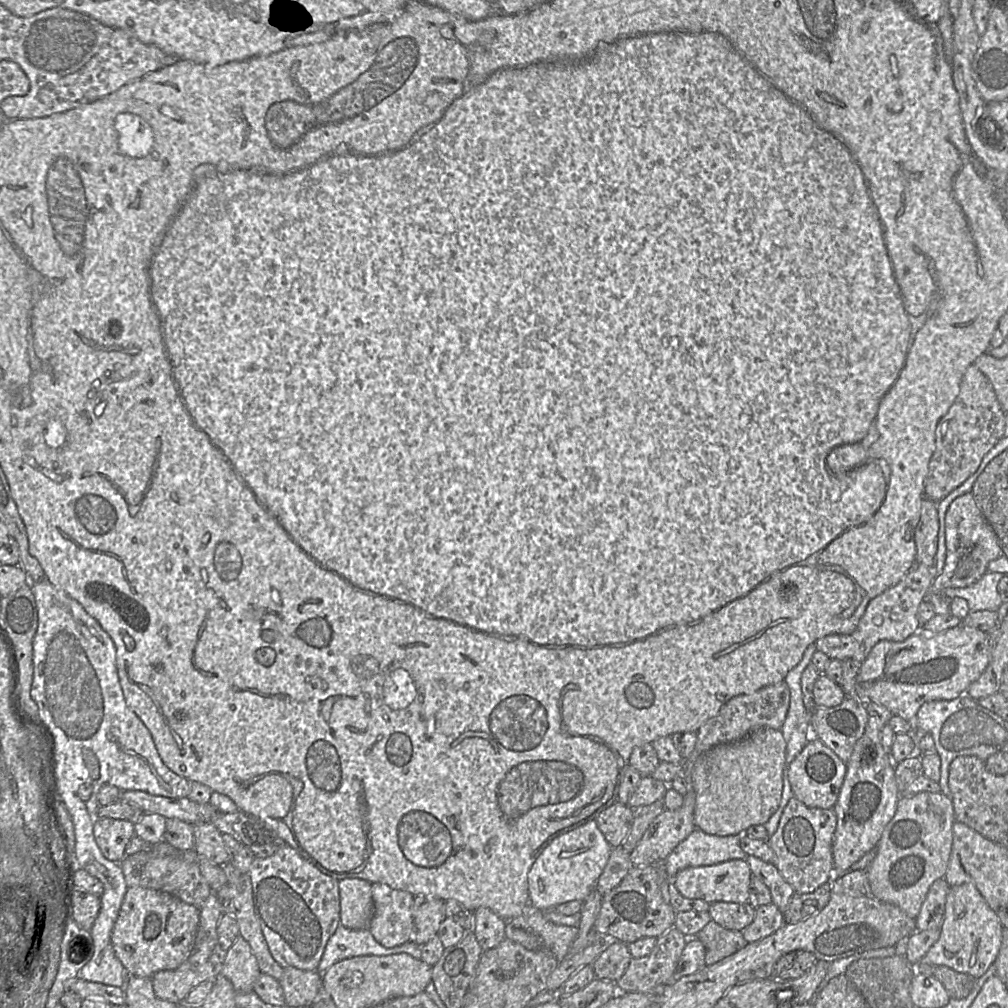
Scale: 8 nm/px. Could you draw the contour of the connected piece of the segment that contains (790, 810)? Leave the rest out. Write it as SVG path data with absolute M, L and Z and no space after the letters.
M792 797L786 805L776 832L767 842L774 853L774 864L795 893L809 893L834 877L832 843L837 826L833 809L809 808Z

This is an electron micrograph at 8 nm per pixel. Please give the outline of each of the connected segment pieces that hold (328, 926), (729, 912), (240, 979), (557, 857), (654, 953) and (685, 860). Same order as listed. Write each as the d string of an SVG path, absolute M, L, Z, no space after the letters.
M288 844L272 856L255 857L248 873L254 911L274 960L283 968L316 970L327 941L340 925L339 881L321 873Z
M718 901L710 904L708 912L712 921L722 927L742 931L754 920L756 908L750 903Z
M238 935L226 951L220 974L231 982L235 991L248 993L253 990L260 973L249 944Z
M595 819L563 831L545 847L528 873L530 906L548 911L567 902L584 902L595 889L612 850Z
M676 928L659 936L647 956L632 958L627 970L616 982L618 992L654 994L668 985L688 940Z
M694 830L660 863L670 881L688 867L710 866L733 859L746 860L740 845L741 835L716 836Z

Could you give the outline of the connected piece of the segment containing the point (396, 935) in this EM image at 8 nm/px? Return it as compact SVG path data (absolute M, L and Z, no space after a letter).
M372 884L373 916L368 931L386 948L413 941L414 896L386 884Z

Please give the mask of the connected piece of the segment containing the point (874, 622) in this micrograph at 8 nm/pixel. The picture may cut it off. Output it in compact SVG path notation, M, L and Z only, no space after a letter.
M915 564L897 584L870 600L853 633L825 636L815 642L817 651L826 654L830 659L840 661L853 659L863 662L879 641L904 641L920 630L922 624L917 616L918 608L921 602L927 599L929 588L937 575L934 566Z

